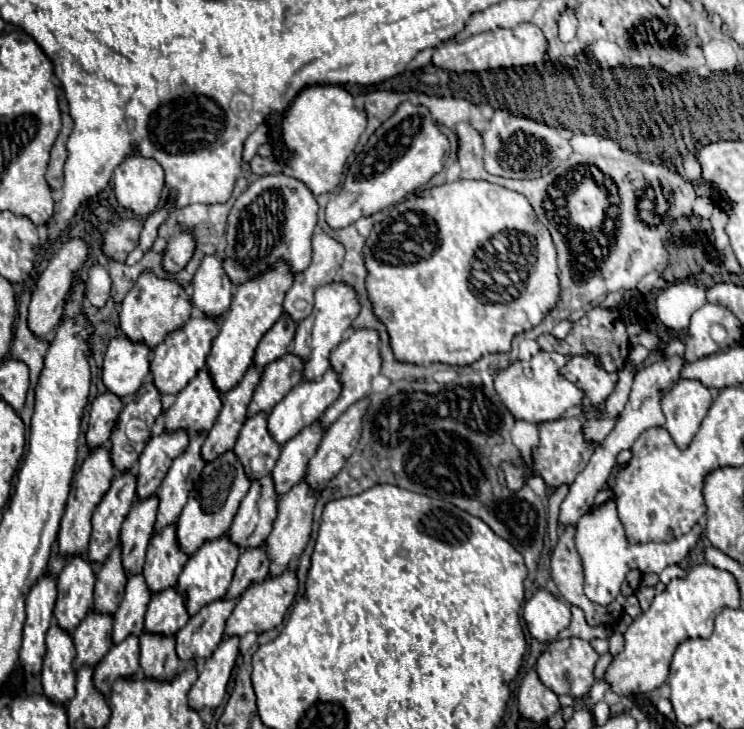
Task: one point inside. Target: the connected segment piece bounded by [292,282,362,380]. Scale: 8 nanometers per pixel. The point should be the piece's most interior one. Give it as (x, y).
(336, 306)

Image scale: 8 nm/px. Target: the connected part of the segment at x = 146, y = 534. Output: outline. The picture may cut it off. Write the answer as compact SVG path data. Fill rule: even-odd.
M156 496L136 500L122 524L120 532L120 544L124 544L122 562L128 574L138 574L144 568L146 550L156 524L156 506L158 506Z

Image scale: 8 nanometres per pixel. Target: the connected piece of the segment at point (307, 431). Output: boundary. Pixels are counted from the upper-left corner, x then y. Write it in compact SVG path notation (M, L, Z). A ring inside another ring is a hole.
M316 420L282 446L282 454L272 470L276 492L280 496L306 476L308 462L316 454L324 432L326 428L320 424L320 420Z

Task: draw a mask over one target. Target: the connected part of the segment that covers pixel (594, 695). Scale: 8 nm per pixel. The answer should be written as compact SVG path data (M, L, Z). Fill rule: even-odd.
M596 682L596 684L592 686L592 690L588 692L588 696L584 698L584 706L590 708L590 710L594 710L594 706L604 698L606 690L609 690L608 684L604 684L604 682Z

